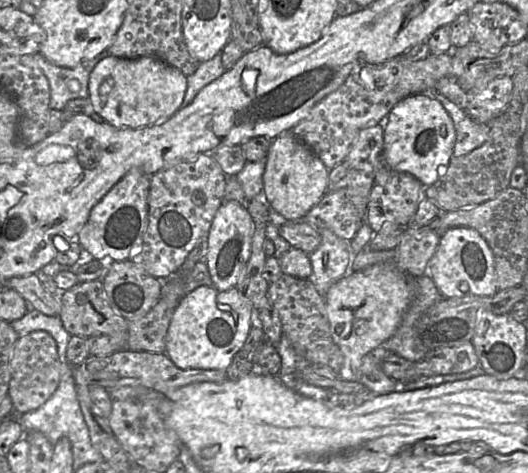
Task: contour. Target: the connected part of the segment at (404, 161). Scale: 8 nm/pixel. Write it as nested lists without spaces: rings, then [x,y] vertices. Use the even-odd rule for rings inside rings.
[[[424,94],[407,96],[390,110],[387,117],[383,117],[380,124],[384,128],[382,152],[393,171],[410,173],[424,186],[433,184],[445,173],[453,156],[456,132],[453,120],[441,102]]]

